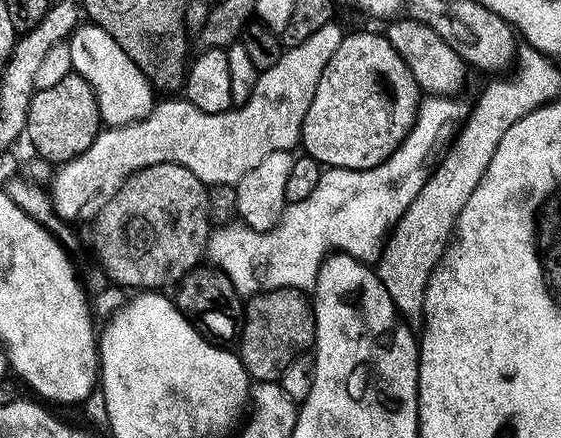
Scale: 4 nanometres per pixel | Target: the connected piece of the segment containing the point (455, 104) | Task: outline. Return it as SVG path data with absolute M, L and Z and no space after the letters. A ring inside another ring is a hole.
M456 95L425 96L420 103L418 119L405 135L404 142L381 165L369 169L325 168L310 199L288 205L282 219L270 231L256 231L243 223L213 228L208 234L207 260L229 277L230 283L241 295L265 293L271 289L311 290L316 284L322 263L335 252L349 253L365 263L375 262L384 252L384 242L402 219L406 207L414 203L414 195L422 191L426 179L436 170L437 163L464 126L470 105L469 102L459 101L460 99Z

